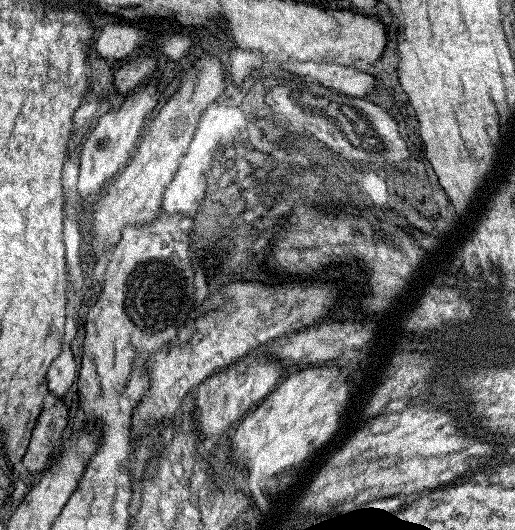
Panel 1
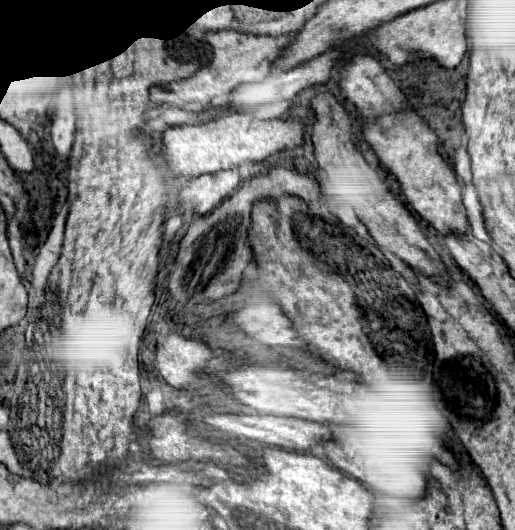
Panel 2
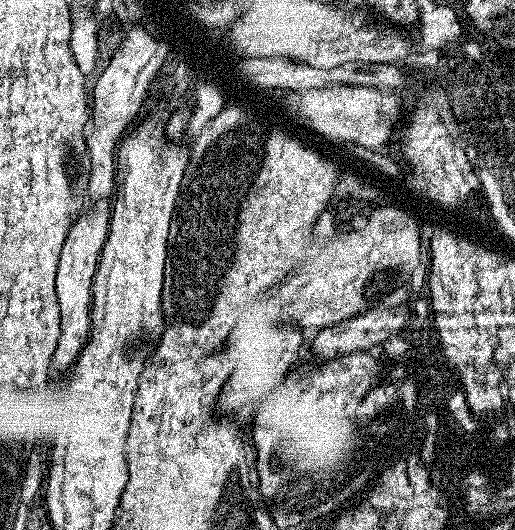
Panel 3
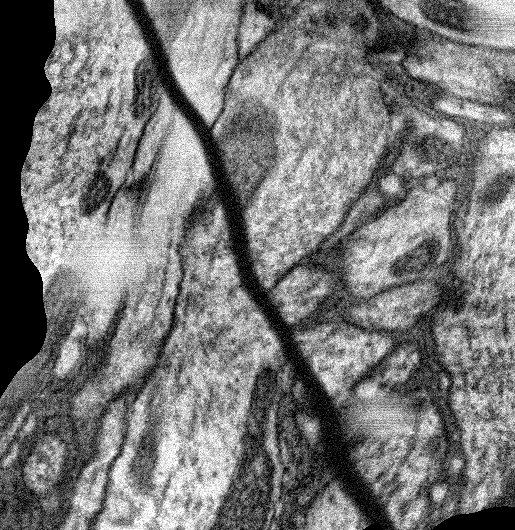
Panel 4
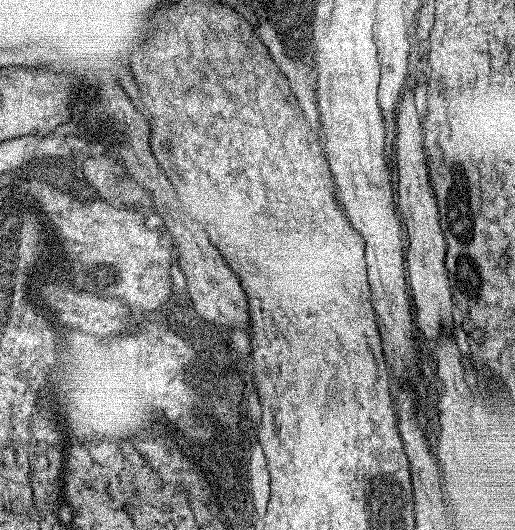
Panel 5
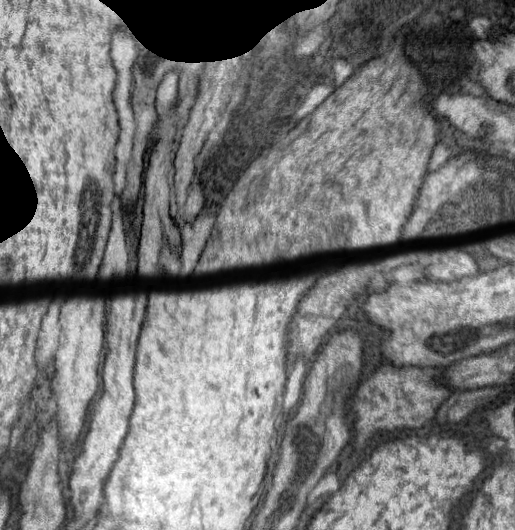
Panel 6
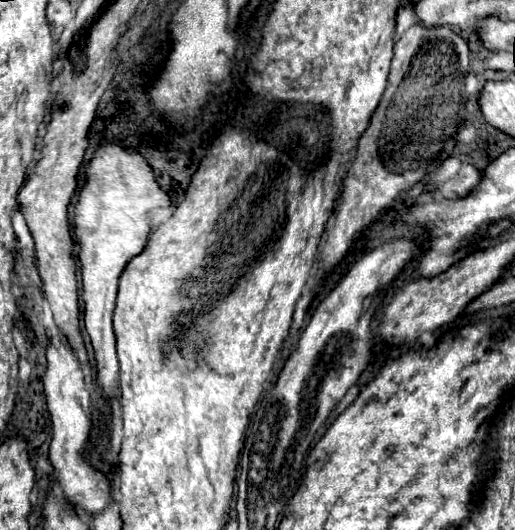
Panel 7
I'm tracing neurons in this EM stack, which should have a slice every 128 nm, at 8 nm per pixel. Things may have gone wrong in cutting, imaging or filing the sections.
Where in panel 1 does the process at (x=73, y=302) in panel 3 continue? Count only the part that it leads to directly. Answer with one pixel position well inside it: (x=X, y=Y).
(x=104, y=154)

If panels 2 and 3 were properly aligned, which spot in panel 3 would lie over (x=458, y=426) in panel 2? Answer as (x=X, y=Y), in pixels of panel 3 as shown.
(x=151, y=380)

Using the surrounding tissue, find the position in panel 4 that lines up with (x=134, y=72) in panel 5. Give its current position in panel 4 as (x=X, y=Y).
(x=411, y=44)

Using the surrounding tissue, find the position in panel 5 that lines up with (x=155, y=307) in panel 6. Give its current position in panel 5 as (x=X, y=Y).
(x=365, y=269)

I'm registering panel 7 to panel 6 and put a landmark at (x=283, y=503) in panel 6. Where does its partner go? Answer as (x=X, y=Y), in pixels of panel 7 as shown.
(x=270, y=462)

